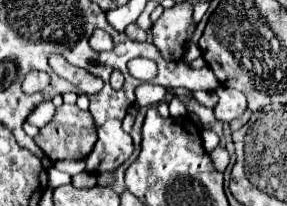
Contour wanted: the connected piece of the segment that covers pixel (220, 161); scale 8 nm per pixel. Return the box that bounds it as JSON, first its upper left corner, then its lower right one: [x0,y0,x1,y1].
[210,143,230,173]

